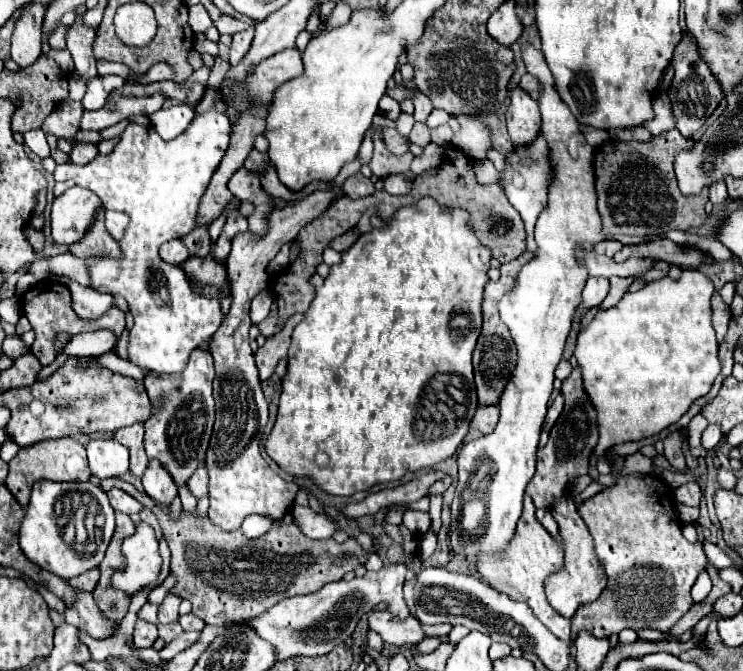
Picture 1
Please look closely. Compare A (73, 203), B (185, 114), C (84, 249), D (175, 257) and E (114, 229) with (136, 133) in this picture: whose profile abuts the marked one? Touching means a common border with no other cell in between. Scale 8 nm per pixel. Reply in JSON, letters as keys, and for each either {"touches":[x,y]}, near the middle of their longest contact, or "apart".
{"A":{"touches":[91,191]},"B":{"touches":[173,137]},"C":{"touches":[107,254]},"D":{"touches":[162,258]},"E":{"touches":[125,214]}}

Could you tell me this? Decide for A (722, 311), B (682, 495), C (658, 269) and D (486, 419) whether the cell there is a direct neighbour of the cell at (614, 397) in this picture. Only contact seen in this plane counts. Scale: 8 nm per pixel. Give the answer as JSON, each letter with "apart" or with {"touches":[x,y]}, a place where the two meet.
{"A":{"touches":[711,318]},"B":"apart","C":{"touches":[657,279]},"D":"apart"}

